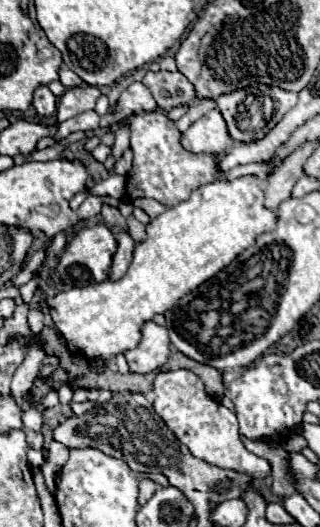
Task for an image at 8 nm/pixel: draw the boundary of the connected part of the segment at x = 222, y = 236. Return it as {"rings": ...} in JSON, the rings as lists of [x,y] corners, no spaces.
{"rings":[[[252,176],[200,186],[186,202],[168,208],[146,226],[146,238],[134,246],[132,262],[118,280],[94,282],[44,298],[50,328],[64,340],[70,354],[86,358],[102,370],[118,354],[134,350],[142,324],[156,314],[166,314],[176,302],[202,282],[226,268],[242,250],[254,244],[258,234],[276,226],[276,212],[264,208],[262,182]]]}

